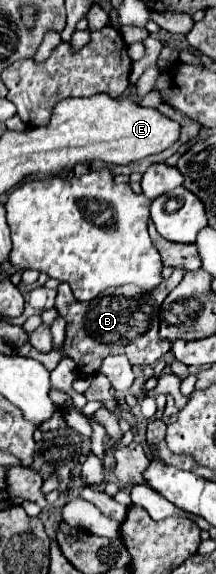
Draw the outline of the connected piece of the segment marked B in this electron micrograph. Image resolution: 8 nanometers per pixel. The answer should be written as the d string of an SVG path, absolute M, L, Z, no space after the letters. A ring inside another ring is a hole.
M174 270L168 280L162 280L162 284L158 288L152 288L150 292L142 292L140 288L122 286L122 288L102 292L92 302L78 302L72 296L68 284L62 282L58 286L58 296L56 296L56 310L68 322L66 324L66 340L62 344L62 350L50 350L48 354L42 354L34 346L24 344L18 348L18 354L40 360L48 370L54 370L58 366L60 358L68 356L76 362L80 376L98 374L102 360L110 354L124 354L124 356L128 356L130 364L138 364L138 366L154 364L170 350L170 342L160 340L160 336L158 336L160 304L174 290L174 286L180 284L184 274L186 274L184 270Z

